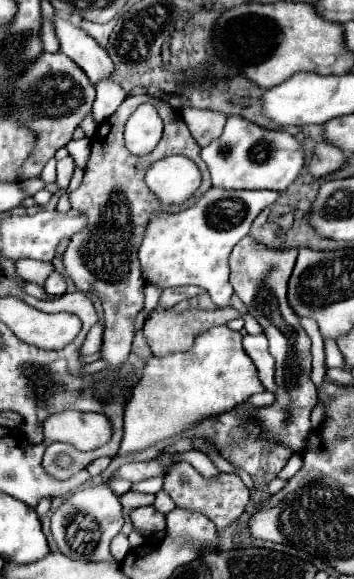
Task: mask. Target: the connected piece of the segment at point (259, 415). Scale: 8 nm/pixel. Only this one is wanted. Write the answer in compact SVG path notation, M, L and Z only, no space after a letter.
M251 236L243 238L231 252L231 286L235 294L243 300L249 314L265 328L269 340L269 352L275 358L275 382L277 396L271 406L257 408L251 418L265 432L267 440L275 440L293 452L301 452L307 444L311 428L311 410L317 404L317 388L311 382L311 340L305 334L297 314L287 304L287 282L293 272L297 258L297 248L291 250L271 250L255 242Z

